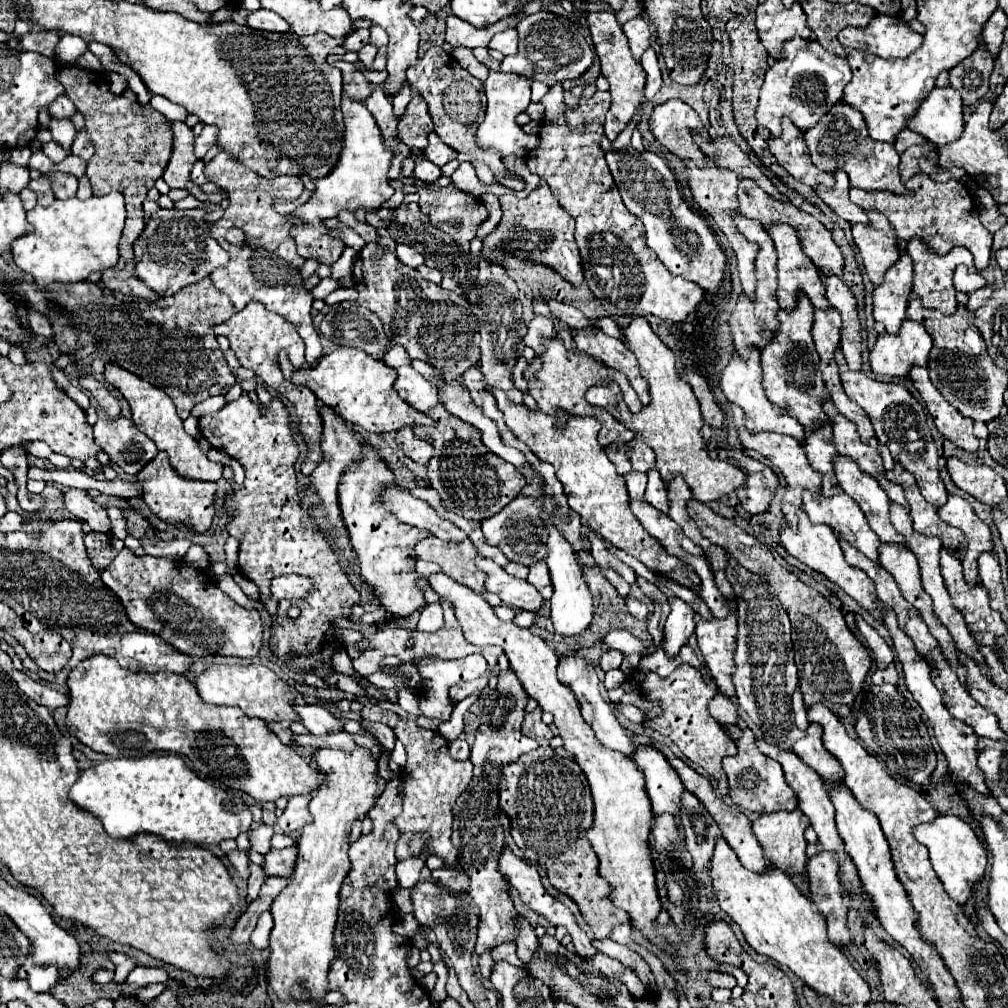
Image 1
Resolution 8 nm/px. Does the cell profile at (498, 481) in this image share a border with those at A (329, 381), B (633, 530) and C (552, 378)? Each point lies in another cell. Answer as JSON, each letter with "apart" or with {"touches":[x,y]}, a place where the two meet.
{"A":{"touches":[395,381]},"B":"apart","C":"apart"}

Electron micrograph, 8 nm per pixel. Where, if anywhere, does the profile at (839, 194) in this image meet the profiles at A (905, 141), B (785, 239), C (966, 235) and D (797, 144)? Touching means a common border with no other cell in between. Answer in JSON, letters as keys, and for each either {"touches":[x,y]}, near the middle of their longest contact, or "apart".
{"A":"apart","B":"apart","C":{"touches":[854,202]},"D":{"touches":[825,185]}}

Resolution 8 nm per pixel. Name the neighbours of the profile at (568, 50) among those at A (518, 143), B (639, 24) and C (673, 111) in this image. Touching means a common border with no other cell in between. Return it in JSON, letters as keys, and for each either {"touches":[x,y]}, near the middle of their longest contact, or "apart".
{"A":{"touches":[515,74]},"B":"apart","C":"apart"}

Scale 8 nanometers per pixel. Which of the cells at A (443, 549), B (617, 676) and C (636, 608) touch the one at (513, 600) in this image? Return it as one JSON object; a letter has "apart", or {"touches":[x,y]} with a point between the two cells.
{"A":{"touches":[480,570]},"B":"apart","C":"apart"}

